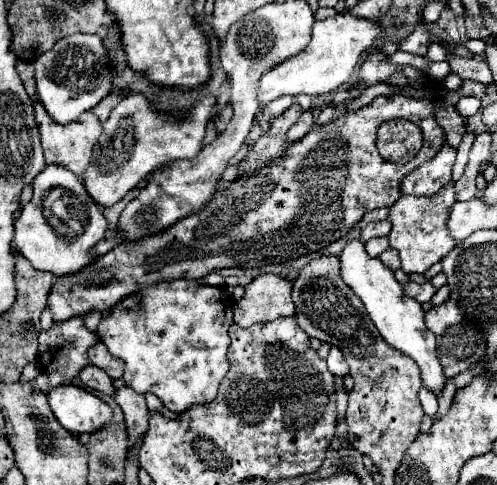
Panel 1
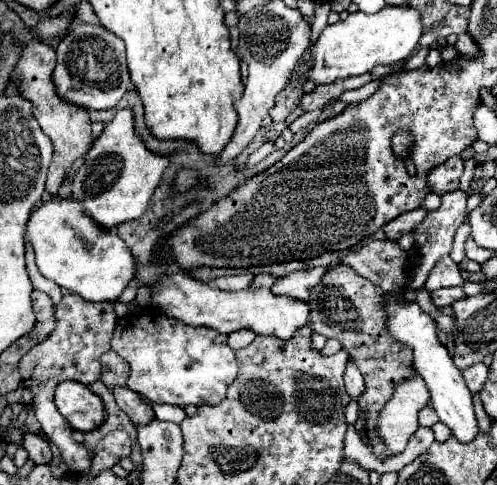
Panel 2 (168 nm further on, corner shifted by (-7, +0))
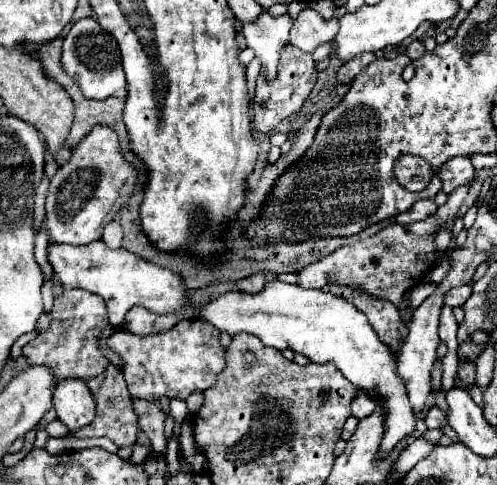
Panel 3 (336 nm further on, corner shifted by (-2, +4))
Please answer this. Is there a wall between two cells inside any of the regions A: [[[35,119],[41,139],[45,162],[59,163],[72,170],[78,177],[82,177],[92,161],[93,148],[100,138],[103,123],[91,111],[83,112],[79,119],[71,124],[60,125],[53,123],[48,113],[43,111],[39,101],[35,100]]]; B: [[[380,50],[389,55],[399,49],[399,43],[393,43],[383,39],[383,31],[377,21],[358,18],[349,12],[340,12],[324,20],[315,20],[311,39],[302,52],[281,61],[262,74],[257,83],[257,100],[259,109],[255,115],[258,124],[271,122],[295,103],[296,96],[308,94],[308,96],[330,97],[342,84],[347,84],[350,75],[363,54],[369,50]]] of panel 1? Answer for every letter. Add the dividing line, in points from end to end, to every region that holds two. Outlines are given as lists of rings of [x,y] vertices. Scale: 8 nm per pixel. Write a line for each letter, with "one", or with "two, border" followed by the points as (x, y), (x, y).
A: one
B: two, border (293, 97), (287, 94), (282, 95), (259, 107)

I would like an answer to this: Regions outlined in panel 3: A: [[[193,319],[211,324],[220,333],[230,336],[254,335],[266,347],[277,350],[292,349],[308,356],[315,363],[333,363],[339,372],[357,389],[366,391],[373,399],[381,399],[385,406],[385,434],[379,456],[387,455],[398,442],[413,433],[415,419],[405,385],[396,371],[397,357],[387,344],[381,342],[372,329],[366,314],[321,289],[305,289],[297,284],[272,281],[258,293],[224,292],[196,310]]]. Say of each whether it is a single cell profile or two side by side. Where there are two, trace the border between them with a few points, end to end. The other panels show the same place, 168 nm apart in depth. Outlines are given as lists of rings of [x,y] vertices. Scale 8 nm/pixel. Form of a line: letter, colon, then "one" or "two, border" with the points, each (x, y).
A: one

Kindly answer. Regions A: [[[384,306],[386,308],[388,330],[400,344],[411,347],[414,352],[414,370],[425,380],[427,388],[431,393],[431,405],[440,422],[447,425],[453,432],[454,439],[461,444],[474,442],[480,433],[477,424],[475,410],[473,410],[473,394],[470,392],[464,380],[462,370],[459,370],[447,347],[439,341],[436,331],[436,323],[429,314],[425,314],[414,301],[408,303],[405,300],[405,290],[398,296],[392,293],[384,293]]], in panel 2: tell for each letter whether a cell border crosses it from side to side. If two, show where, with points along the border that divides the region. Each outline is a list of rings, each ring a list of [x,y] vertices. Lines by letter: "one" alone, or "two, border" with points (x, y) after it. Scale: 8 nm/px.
A: one

